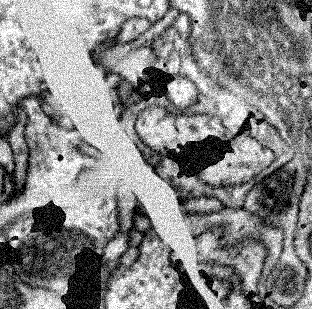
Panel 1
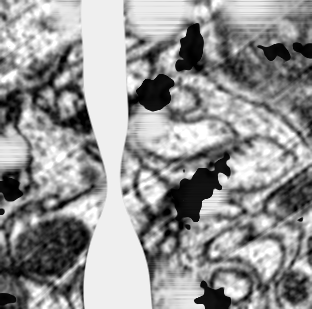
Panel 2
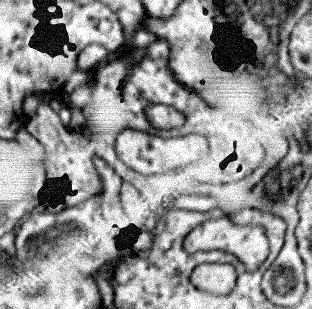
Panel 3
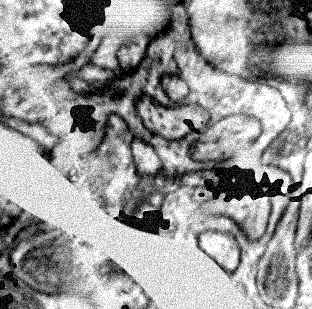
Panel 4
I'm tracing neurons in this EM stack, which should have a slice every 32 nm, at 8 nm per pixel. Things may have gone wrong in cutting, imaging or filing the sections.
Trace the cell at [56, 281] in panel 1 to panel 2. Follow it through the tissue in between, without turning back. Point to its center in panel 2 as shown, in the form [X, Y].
[58, 246]

